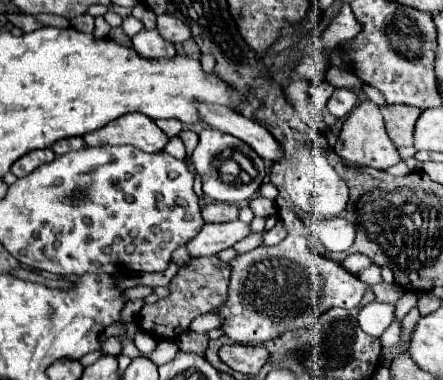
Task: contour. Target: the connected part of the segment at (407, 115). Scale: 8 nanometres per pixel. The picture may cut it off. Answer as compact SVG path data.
M385 104L381 106L385 130L397 148L413 146L415 122L421 116L421 108L409 104Z

